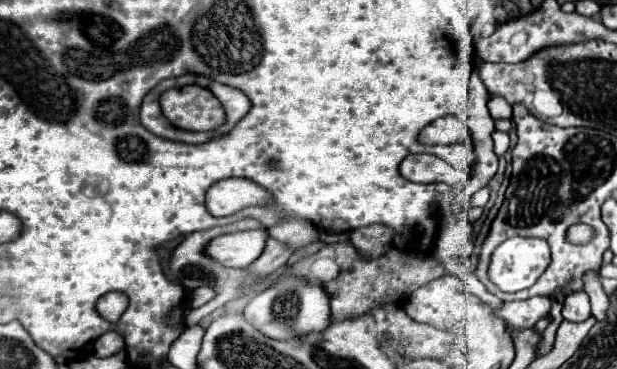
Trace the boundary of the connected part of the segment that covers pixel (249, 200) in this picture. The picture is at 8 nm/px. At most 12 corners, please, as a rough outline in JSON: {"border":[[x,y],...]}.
{"border":[[224,179],[206,193],[216,217],[262,205],[268,193],[248,179]]}

